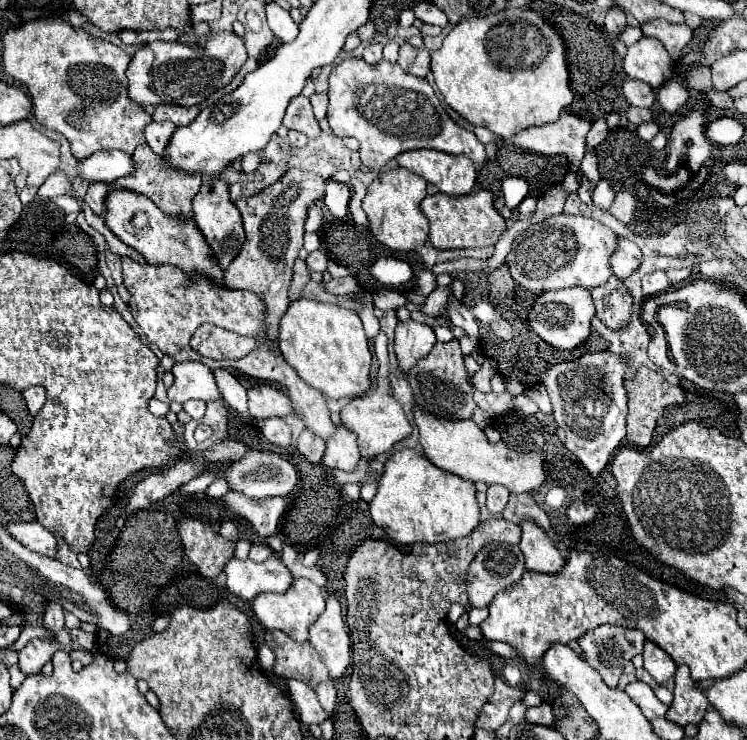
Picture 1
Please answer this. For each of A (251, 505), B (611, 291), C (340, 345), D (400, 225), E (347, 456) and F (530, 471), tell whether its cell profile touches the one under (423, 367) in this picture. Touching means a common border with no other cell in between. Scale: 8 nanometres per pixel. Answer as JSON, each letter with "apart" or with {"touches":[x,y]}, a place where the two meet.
{"A":"apart","B":"apart","C":"apart","D":"apart","E":"apart","F":{"touches":[440,418]}}

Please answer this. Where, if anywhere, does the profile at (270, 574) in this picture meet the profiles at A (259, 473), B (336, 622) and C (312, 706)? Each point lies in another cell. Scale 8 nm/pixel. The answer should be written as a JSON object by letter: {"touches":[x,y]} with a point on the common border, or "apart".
{"A":"apart","B":"apart","C":"apart"}

